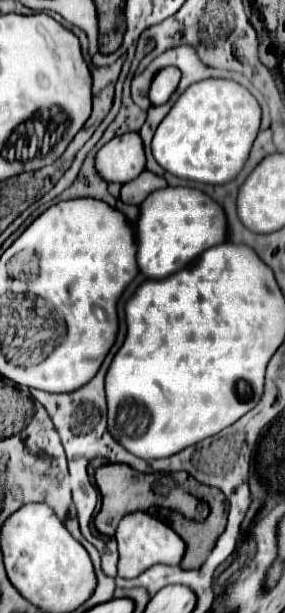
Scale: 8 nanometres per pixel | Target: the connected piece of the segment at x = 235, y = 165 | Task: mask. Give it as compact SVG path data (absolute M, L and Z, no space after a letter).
M205 79L185 89L173 109L161 121L153 137L153 157L171 175L221 185L237 177L245 165L261 123L257 99L239 83Z

